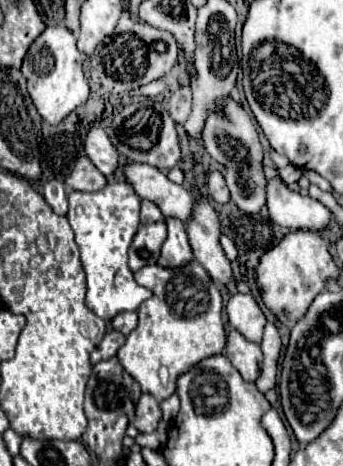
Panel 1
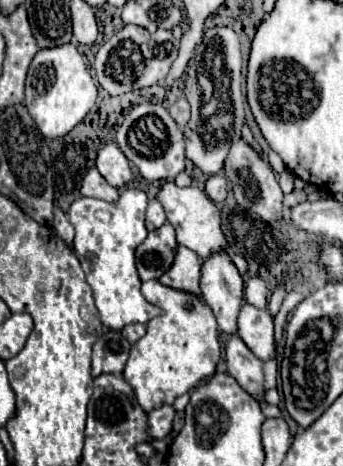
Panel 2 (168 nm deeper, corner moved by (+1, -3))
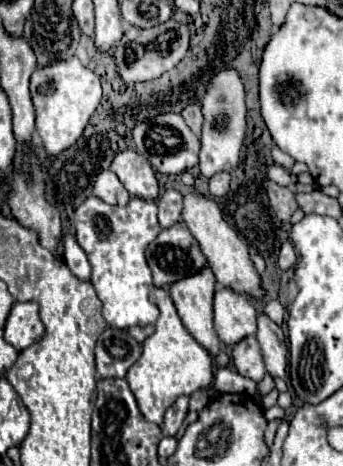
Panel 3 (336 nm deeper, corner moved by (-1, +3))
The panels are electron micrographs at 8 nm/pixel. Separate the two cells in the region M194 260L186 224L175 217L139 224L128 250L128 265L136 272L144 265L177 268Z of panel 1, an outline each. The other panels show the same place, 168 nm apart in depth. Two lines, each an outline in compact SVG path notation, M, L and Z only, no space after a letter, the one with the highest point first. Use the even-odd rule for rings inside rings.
M164 217L166 238L161 244L157 264L163 267L177 268L194 260L193 250L188 240L186 224L175 217Z
M165 221L139 224L128 250L128 265L136 272L144 265L157 264L161 244L166 238Z

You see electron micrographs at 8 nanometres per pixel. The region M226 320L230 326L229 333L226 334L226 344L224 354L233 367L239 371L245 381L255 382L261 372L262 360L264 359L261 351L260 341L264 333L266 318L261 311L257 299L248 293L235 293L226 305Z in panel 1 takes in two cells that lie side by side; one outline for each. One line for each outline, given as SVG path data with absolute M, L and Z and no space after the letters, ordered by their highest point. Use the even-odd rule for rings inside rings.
M250 292L231 295L226 312L230 328L237 329L249 341L260 344L267 321L257 299Z
M235 328L226 334L224 354L245 381L255 382L261 372L264 359L261 346L243 337Z

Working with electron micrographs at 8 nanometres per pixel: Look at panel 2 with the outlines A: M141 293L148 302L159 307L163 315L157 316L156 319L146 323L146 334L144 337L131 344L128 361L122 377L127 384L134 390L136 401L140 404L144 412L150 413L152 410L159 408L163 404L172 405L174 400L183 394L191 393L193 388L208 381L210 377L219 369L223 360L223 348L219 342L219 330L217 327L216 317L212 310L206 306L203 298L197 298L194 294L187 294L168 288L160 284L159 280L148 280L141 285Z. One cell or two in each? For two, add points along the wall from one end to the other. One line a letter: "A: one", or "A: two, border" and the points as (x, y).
A: one

